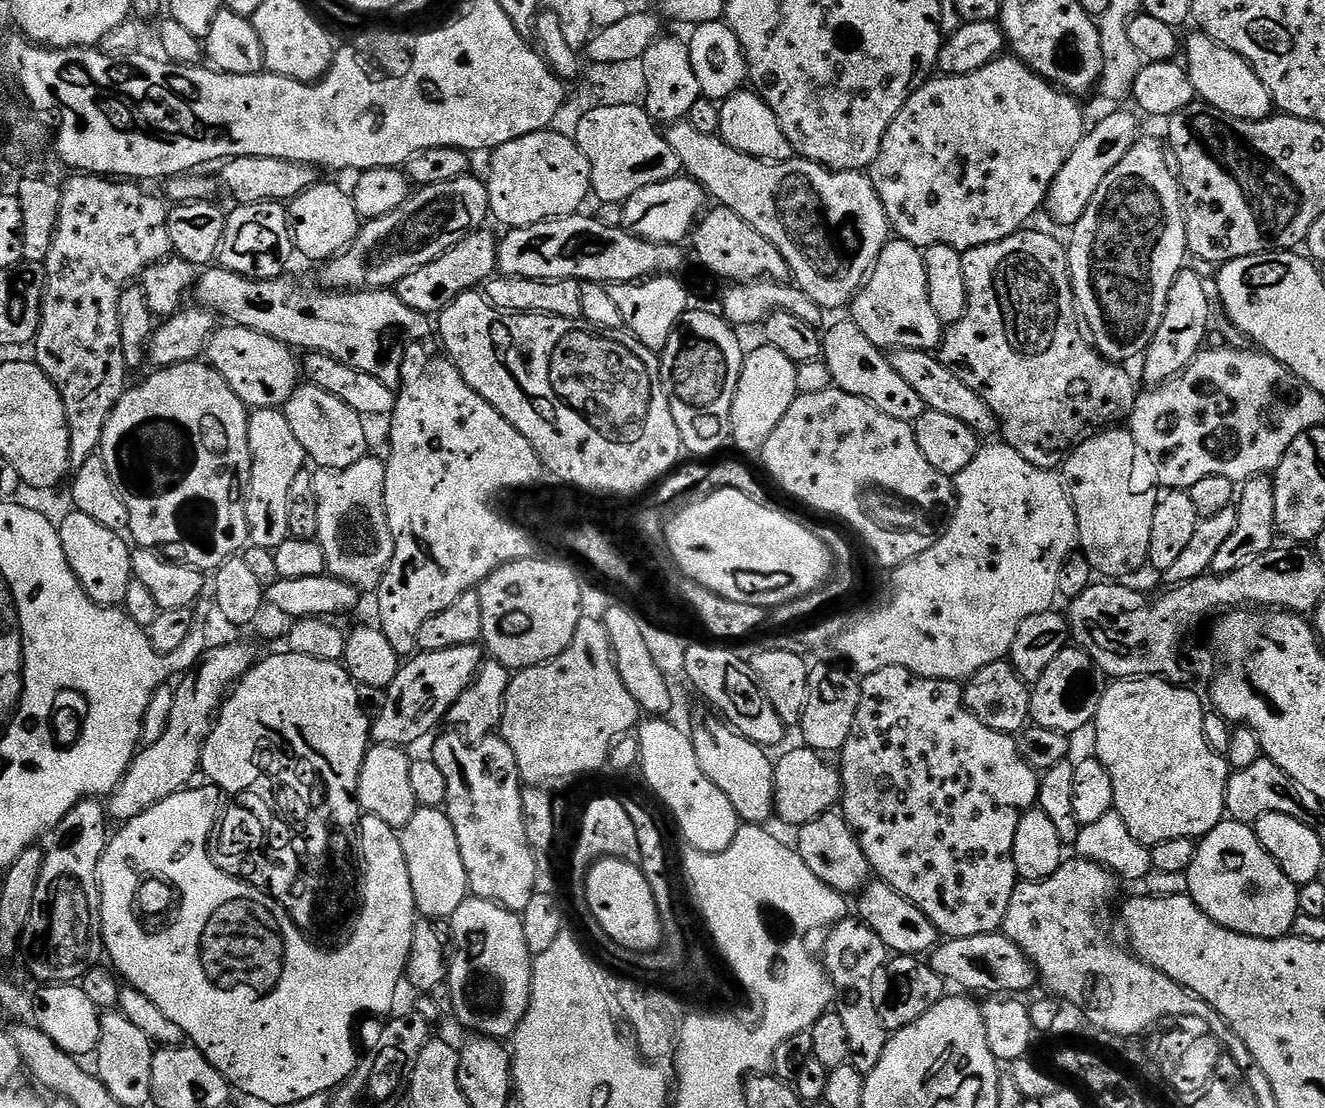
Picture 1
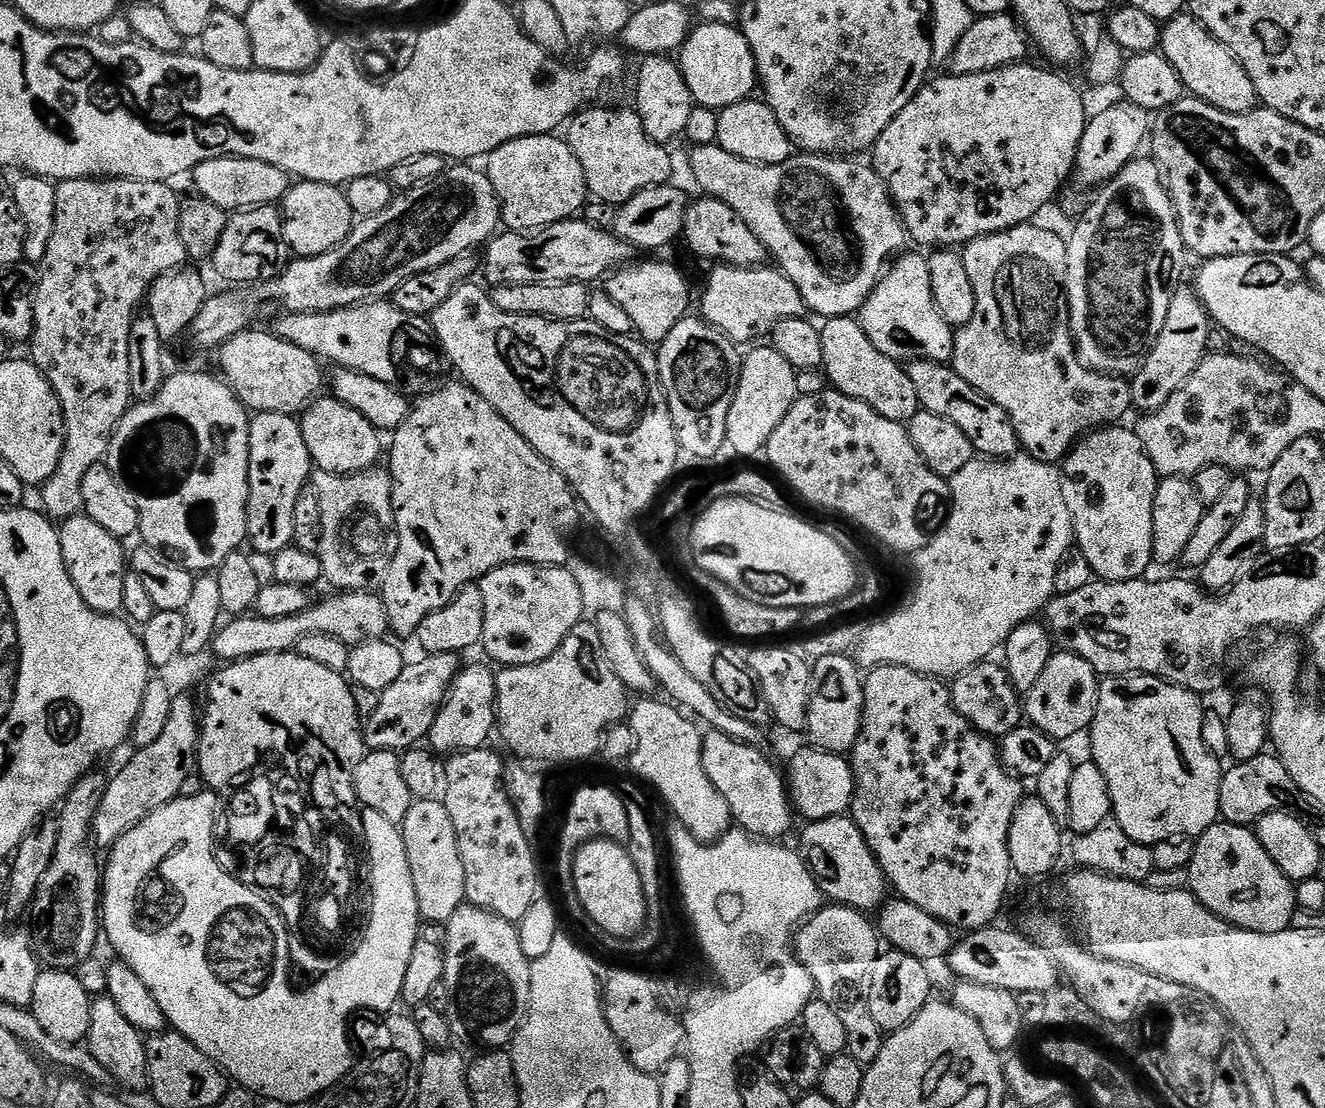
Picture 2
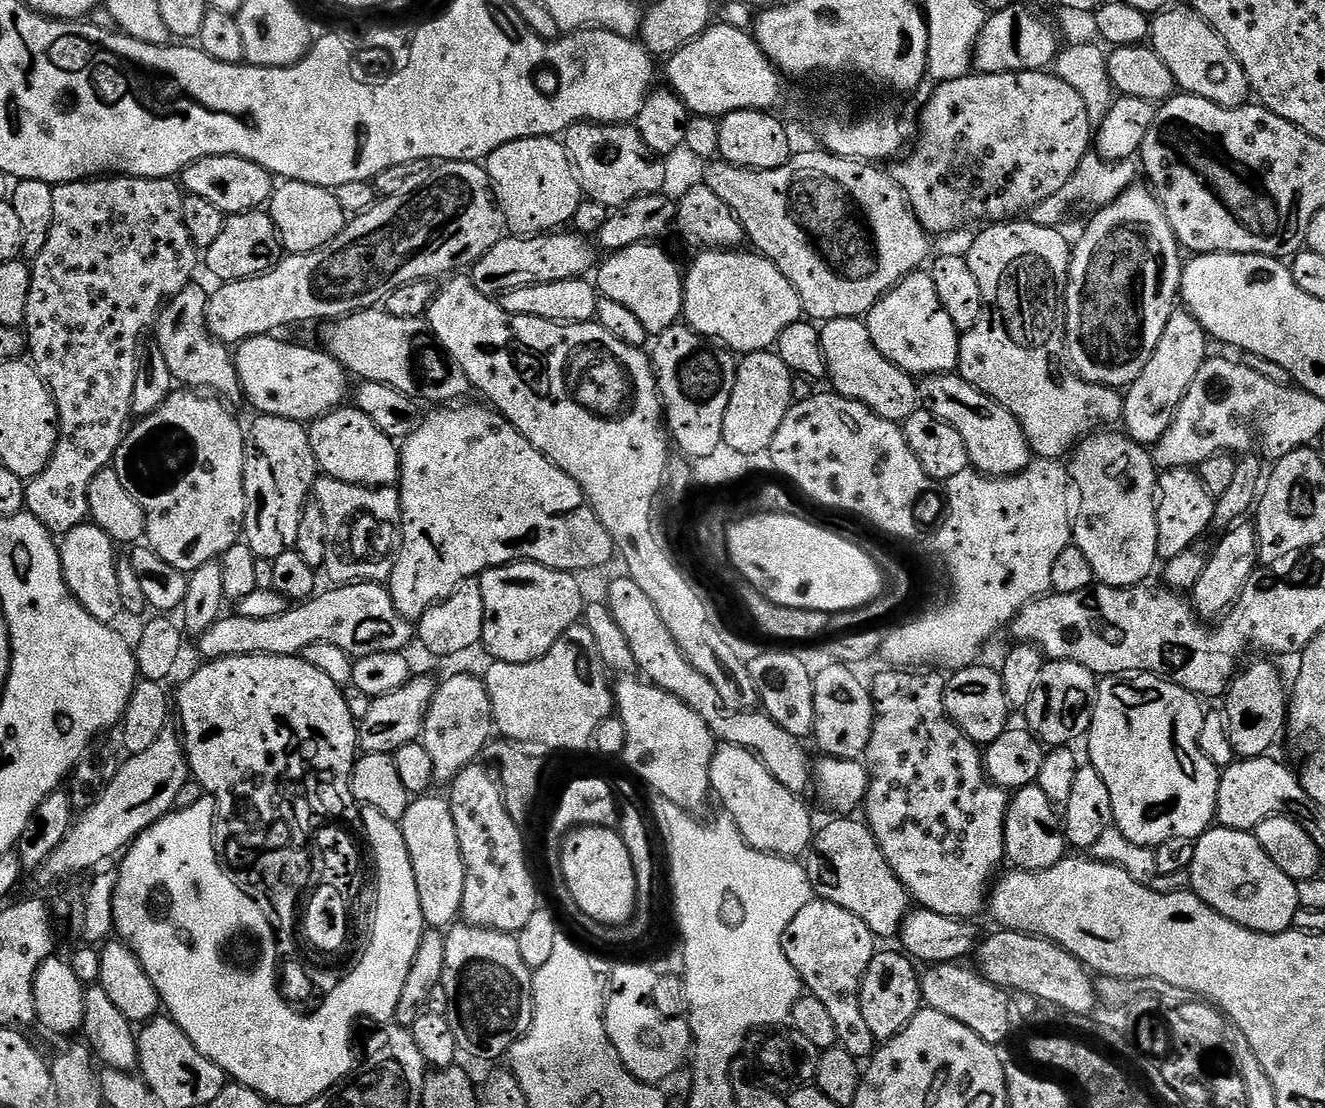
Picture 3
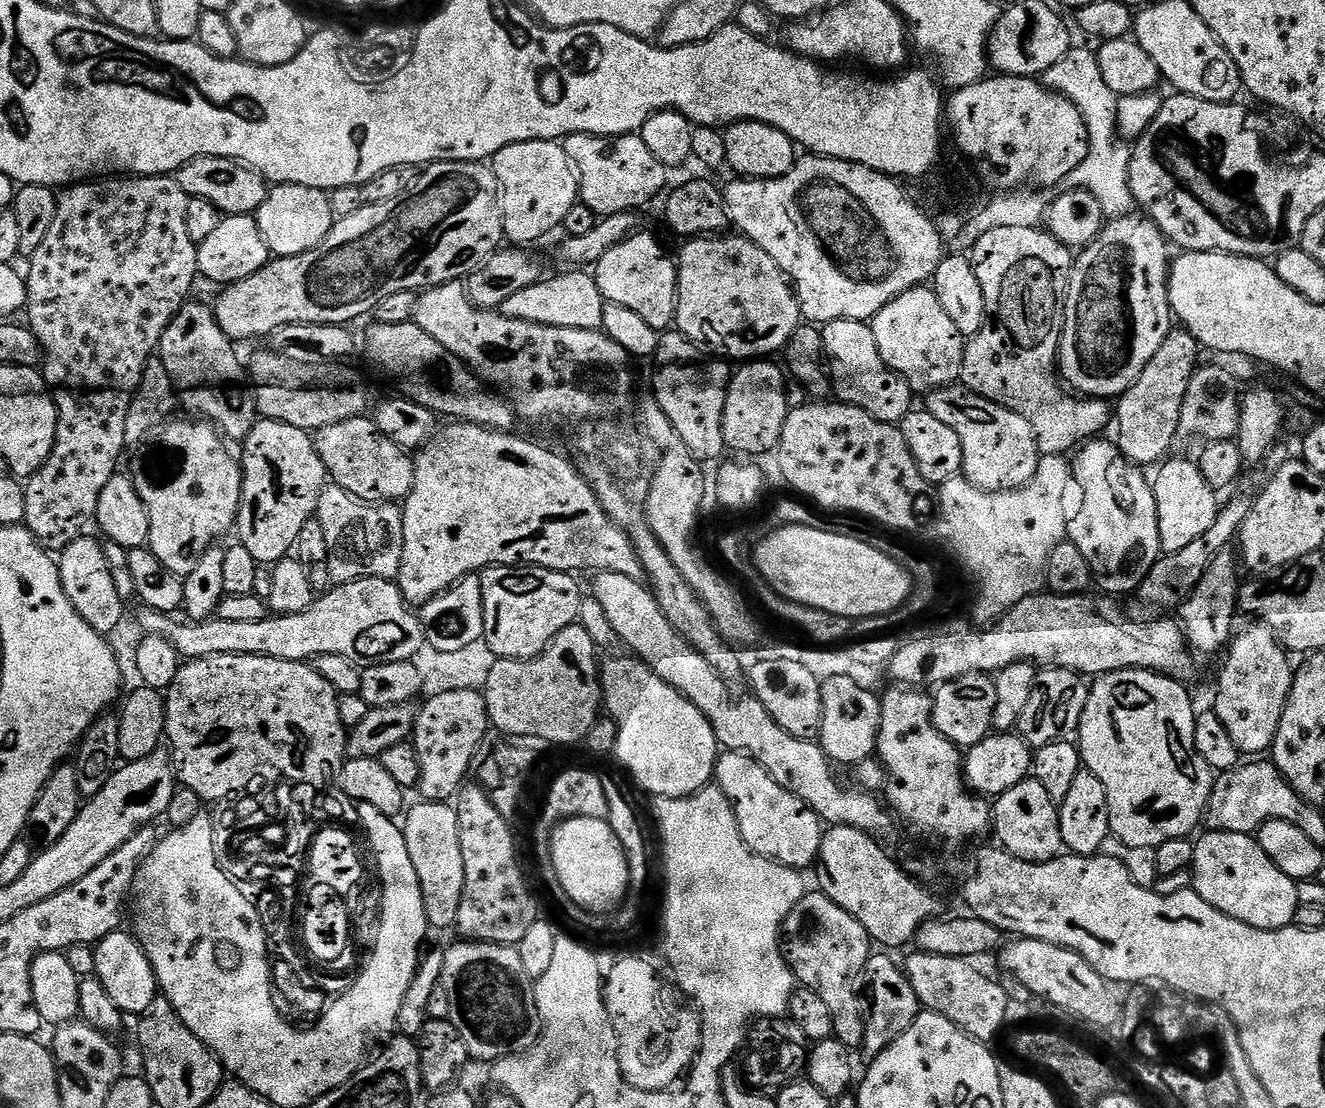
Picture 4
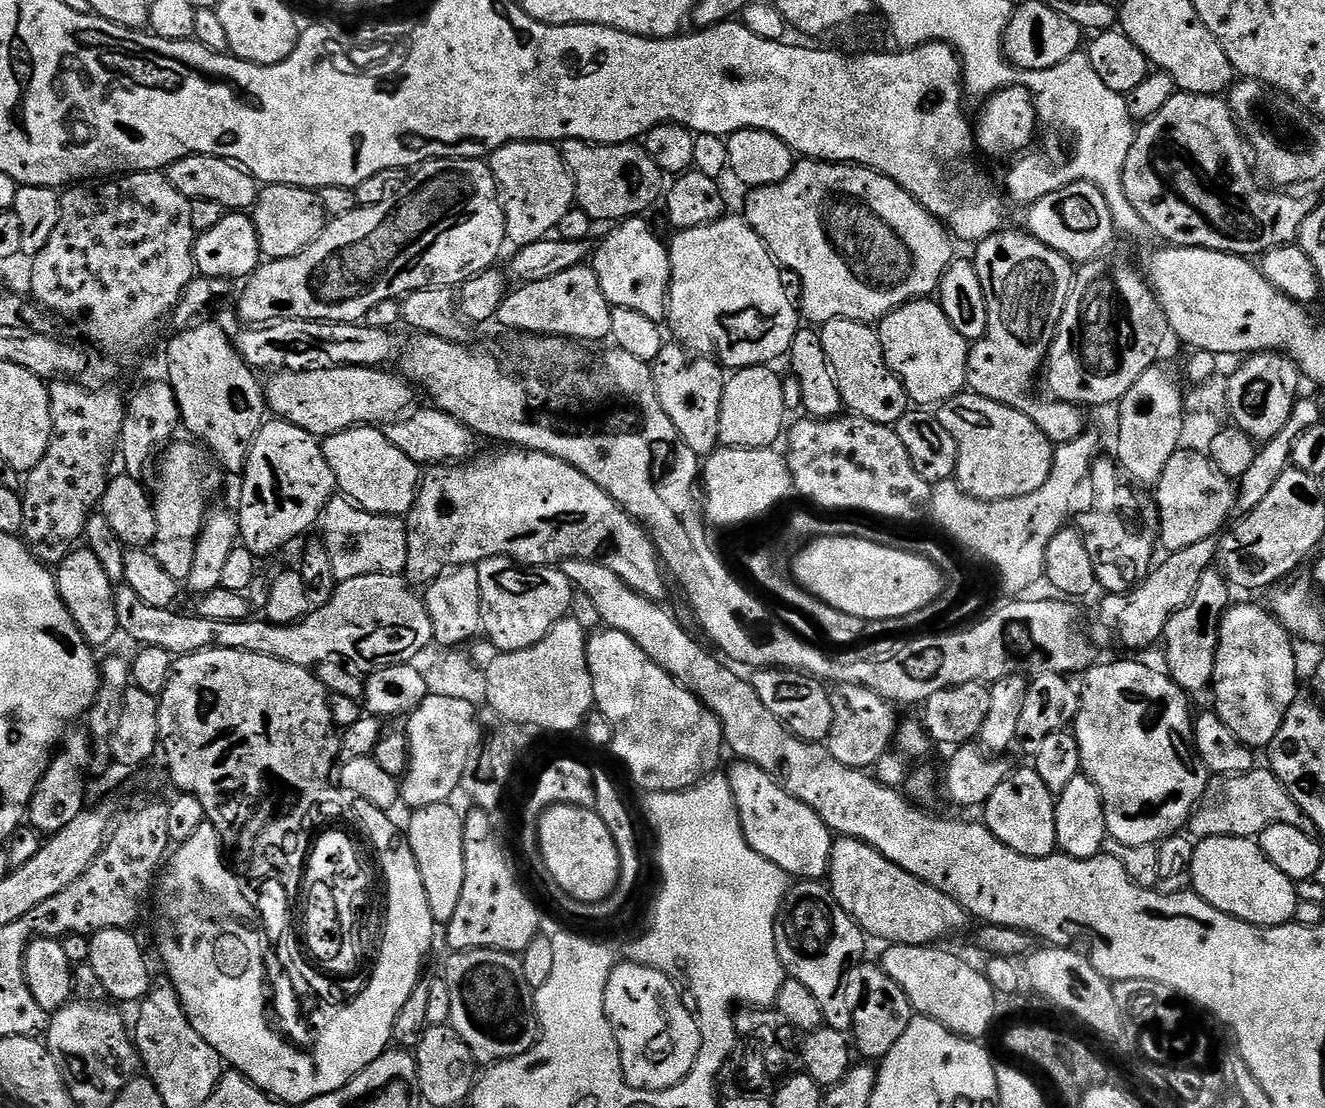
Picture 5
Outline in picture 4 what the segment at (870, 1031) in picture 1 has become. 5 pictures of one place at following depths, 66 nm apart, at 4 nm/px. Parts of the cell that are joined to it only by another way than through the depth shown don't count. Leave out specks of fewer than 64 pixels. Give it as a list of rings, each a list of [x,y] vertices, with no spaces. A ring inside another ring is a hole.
[[[812,890],[805,891],[803,898],[798,901],[794,906],[792,913],[790,913],[790,915],[784,920],[784,926],[782,929],[782,951],[784,953],[784,961],[787,962],[789,968],[792,970],[793,976],[796,977],[797,981],[799,981],[803,987],[814,990],[814,994],[818,994],[818,998],[822,998],[822,1002],[826,1002],[826,1007],[830,1010],[830,1014],[832,1015],[832,1031],[835,1039],[841,1040],[849,1050],[856,1050],[856,1048],[859,1049],[864,1042],[864,1022],[866,1016],[862,1011],[862,1004],[860,1008],[859,992],[860,988],[862,992],[862,977],[864,976],[864,968],[868,964],[868,958],[870,955],[870,949],[868,949],[868,947],[870,947],[870,941],[864,927],[860,925],[853,916],[846,914],[846,910],[842,910],[842,906],[835,904],[835,902],[833,902],[825,892],[819,890],[813,890],[813,892]]]

